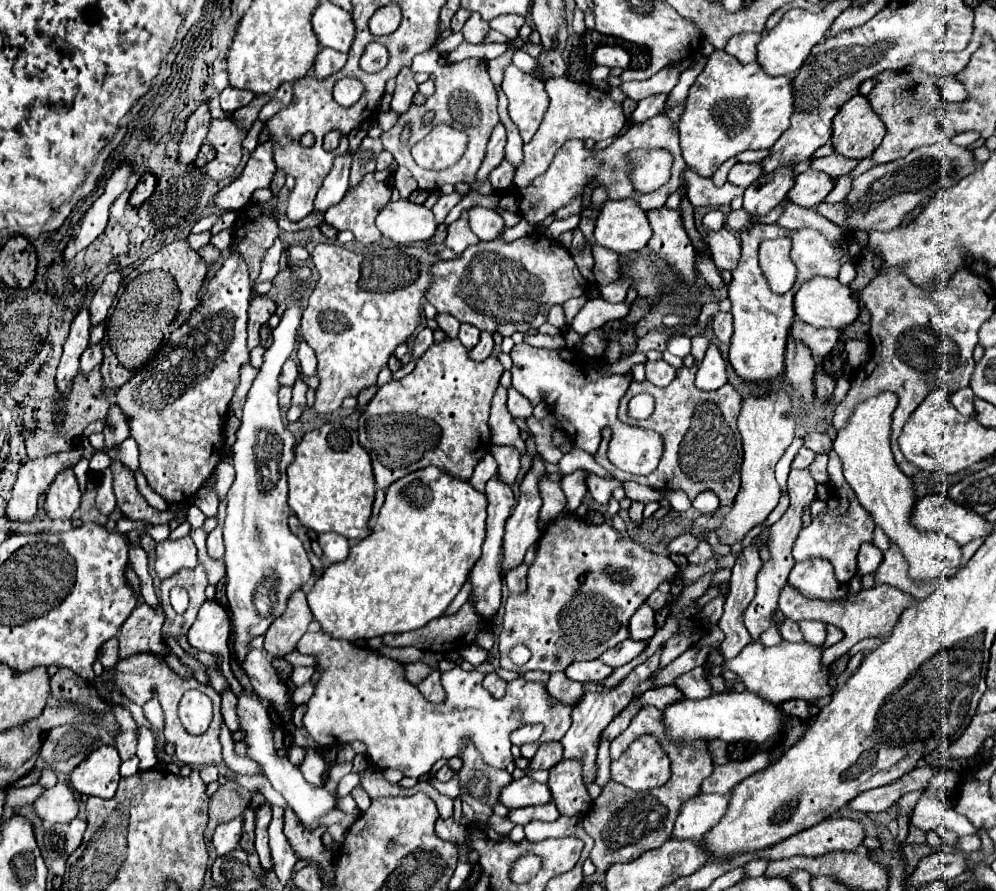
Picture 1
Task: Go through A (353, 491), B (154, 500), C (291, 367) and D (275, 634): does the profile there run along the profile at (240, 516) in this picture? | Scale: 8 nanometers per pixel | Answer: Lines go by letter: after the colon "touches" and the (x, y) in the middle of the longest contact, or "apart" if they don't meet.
A: touches (287, 480)
B: apart
C: touches (279, 374)
D: touches (284, 609)

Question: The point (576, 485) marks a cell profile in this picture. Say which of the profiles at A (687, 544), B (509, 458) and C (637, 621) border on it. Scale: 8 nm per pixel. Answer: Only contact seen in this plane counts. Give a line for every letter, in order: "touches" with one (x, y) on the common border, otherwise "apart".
A: apart
B: apart
C: apart

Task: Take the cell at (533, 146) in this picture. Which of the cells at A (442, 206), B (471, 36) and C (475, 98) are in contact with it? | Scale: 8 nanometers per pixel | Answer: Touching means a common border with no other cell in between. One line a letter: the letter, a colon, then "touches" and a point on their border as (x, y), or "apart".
A: apart
B: apart
C: apart

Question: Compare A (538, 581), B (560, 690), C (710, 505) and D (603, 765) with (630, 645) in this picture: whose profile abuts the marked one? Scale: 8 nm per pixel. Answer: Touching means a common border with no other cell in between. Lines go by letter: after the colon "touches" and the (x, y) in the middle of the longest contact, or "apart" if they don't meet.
A: touches (613, 647)
B: apart
C: apart
D: apart

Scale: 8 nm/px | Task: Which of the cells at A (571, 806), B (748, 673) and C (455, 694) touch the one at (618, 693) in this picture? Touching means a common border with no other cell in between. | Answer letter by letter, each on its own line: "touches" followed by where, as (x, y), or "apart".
A: touches (580, 768)
B: apart
C: touches (571, 720)

